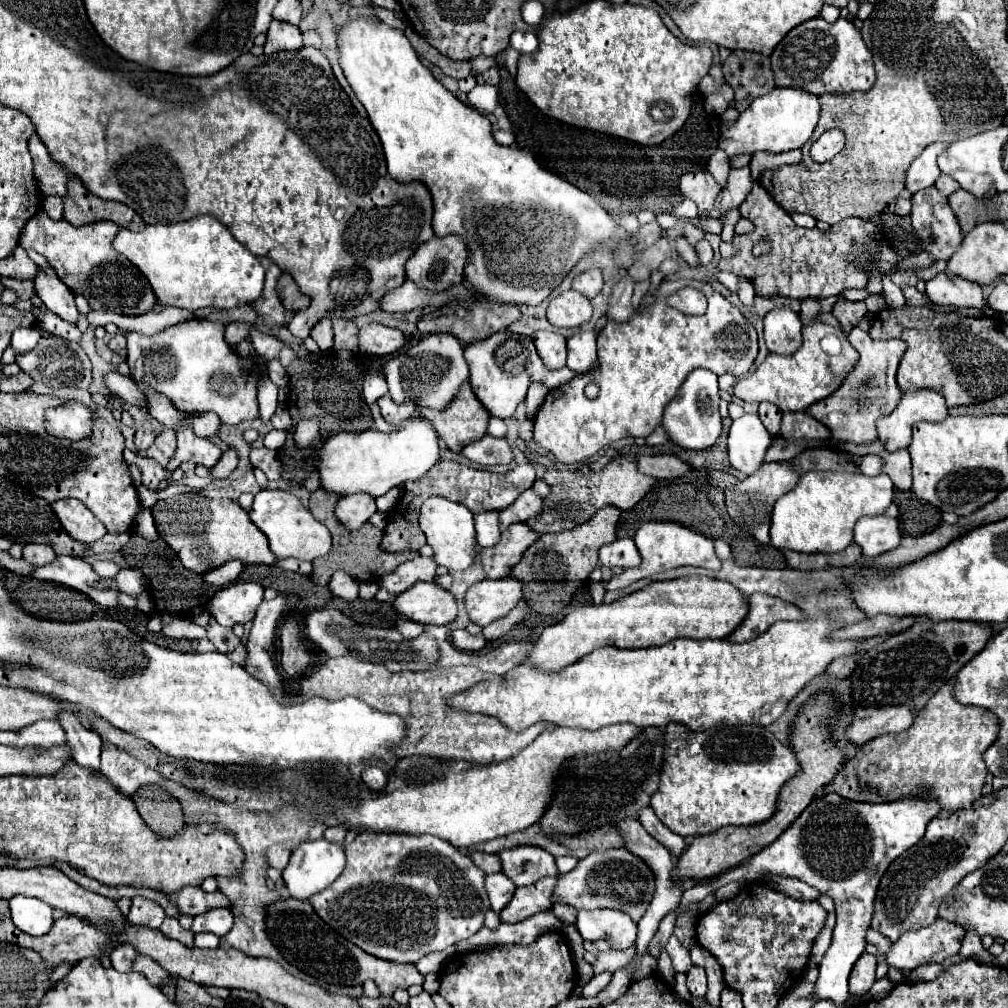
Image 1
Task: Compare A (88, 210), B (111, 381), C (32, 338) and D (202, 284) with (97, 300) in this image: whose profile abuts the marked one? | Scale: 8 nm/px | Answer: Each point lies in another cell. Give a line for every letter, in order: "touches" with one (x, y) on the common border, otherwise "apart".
A: touches (91, 222)
B: apart
C: apart
D: touches (135, 267)

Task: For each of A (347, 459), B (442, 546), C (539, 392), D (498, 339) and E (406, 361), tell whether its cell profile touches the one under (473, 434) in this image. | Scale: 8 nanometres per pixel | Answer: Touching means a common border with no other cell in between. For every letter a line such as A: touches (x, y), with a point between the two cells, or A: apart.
A: touches (429, 421)
B: apart
C: apart
D: touches (478, 399)
E: touches (446, 405)

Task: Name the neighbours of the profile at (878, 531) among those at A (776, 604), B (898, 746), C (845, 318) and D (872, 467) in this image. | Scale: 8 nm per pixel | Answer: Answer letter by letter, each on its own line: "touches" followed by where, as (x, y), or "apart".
A: apart
B: apart
C: apart
D: apart

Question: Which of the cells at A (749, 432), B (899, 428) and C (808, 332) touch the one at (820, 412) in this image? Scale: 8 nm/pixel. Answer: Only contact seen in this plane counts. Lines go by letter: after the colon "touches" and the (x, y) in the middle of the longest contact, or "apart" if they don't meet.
A: apart
B: touches (885, 416)
C: touches (845, 374)

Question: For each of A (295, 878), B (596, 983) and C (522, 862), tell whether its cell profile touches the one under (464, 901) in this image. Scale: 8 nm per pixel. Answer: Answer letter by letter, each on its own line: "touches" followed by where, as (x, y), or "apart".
A: touches (336, 877)
B: apart
C: apart

